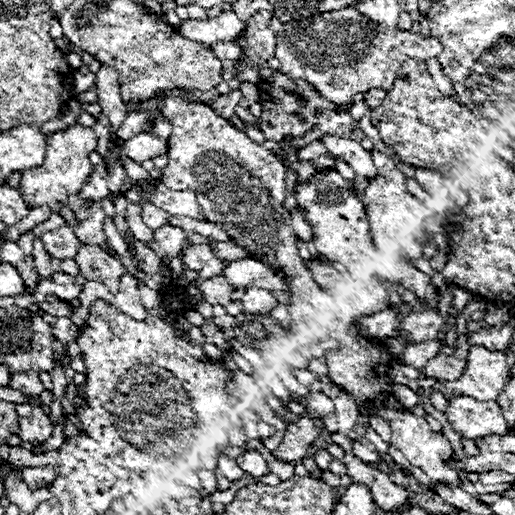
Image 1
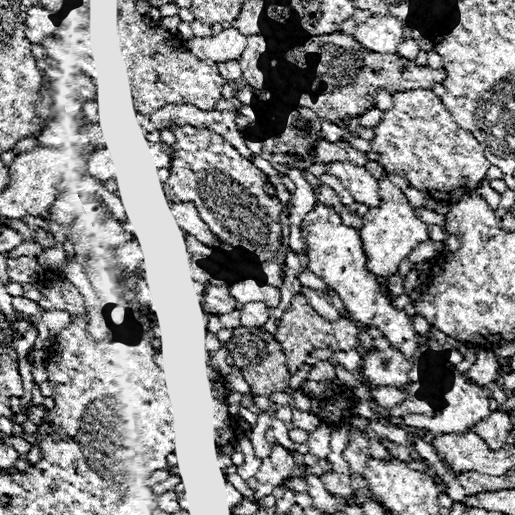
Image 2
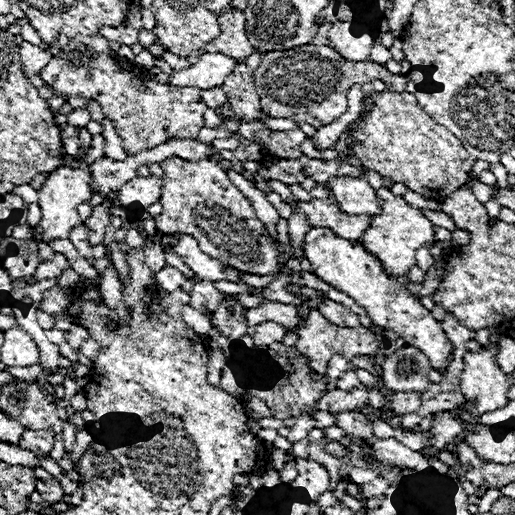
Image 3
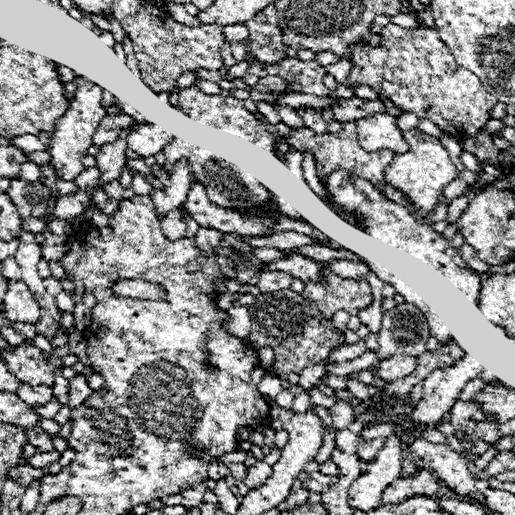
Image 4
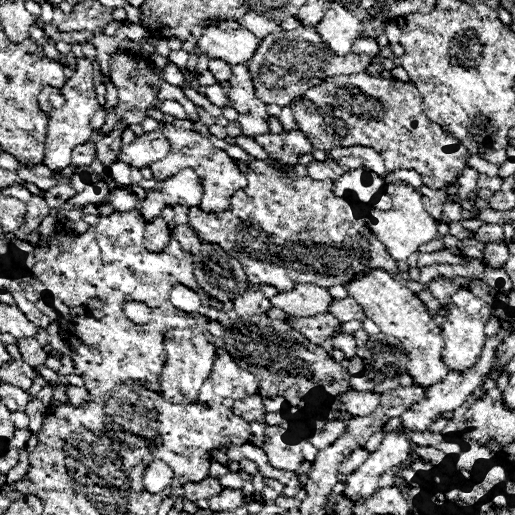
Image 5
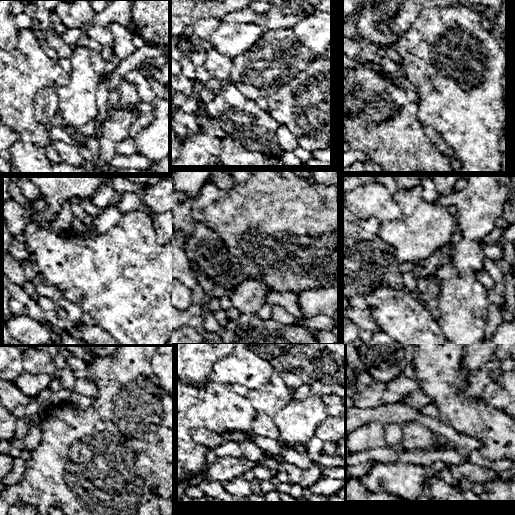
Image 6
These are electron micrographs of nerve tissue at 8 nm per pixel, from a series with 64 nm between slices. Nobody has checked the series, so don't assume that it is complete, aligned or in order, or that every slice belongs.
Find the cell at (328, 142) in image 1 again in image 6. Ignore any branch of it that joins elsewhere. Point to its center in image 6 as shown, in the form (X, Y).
(371, 199)

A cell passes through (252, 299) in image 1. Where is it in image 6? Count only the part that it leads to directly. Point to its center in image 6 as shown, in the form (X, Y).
(248, 300)

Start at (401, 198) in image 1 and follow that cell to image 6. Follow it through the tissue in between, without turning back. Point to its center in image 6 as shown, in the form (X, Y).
(423, 228)

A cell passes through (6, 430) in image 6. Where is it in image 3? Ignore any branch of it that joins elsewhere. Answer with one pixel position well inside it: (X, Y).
(12, 454)

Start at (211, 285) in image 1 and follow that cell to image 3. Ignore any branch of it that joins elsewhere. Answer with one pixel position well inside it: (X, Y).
(227, 319)

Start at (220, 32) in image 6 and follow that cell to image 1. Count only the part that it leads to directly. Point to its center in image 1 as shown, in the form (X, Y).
(228, 28)

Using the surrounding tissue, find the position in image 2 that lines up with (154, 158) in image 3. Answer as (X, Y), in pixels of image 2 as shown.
(169, 122)

